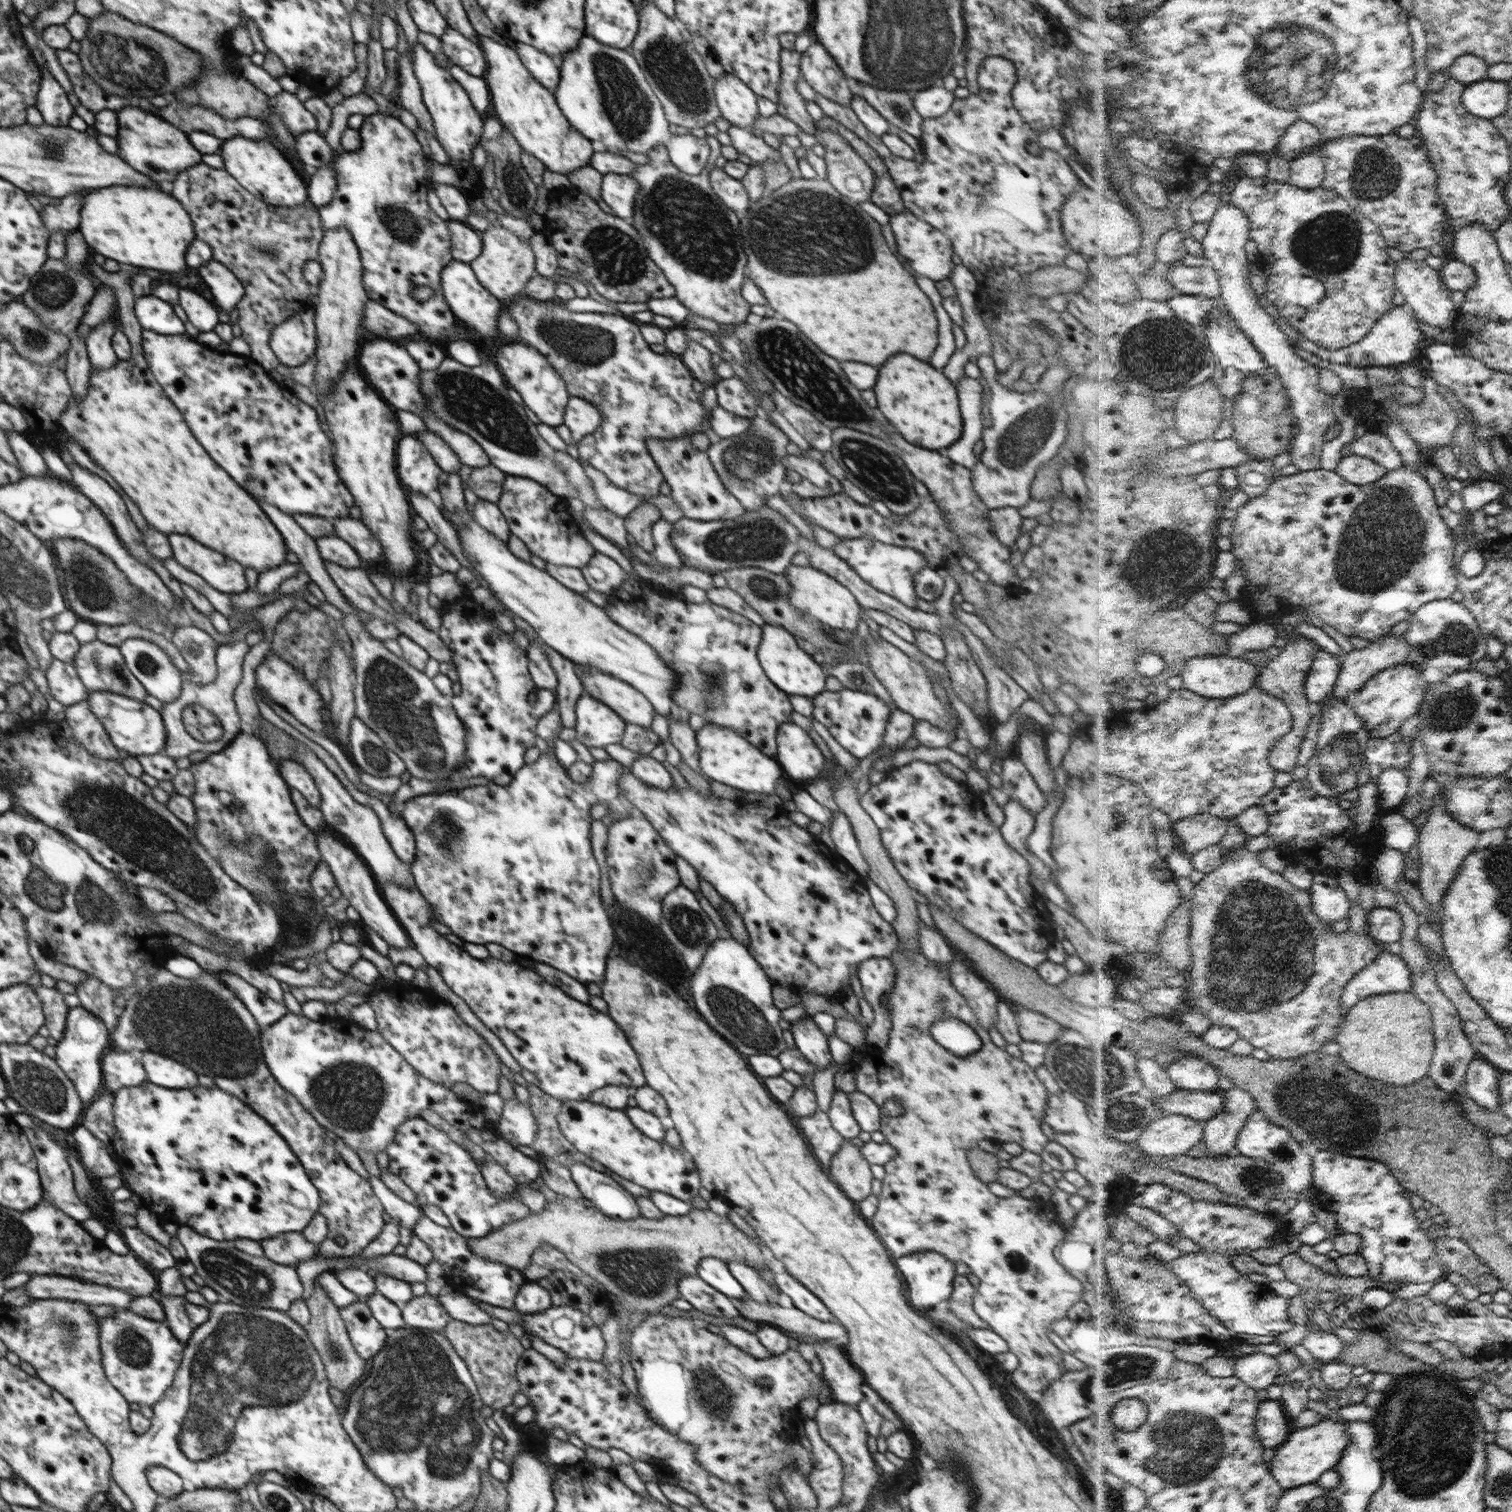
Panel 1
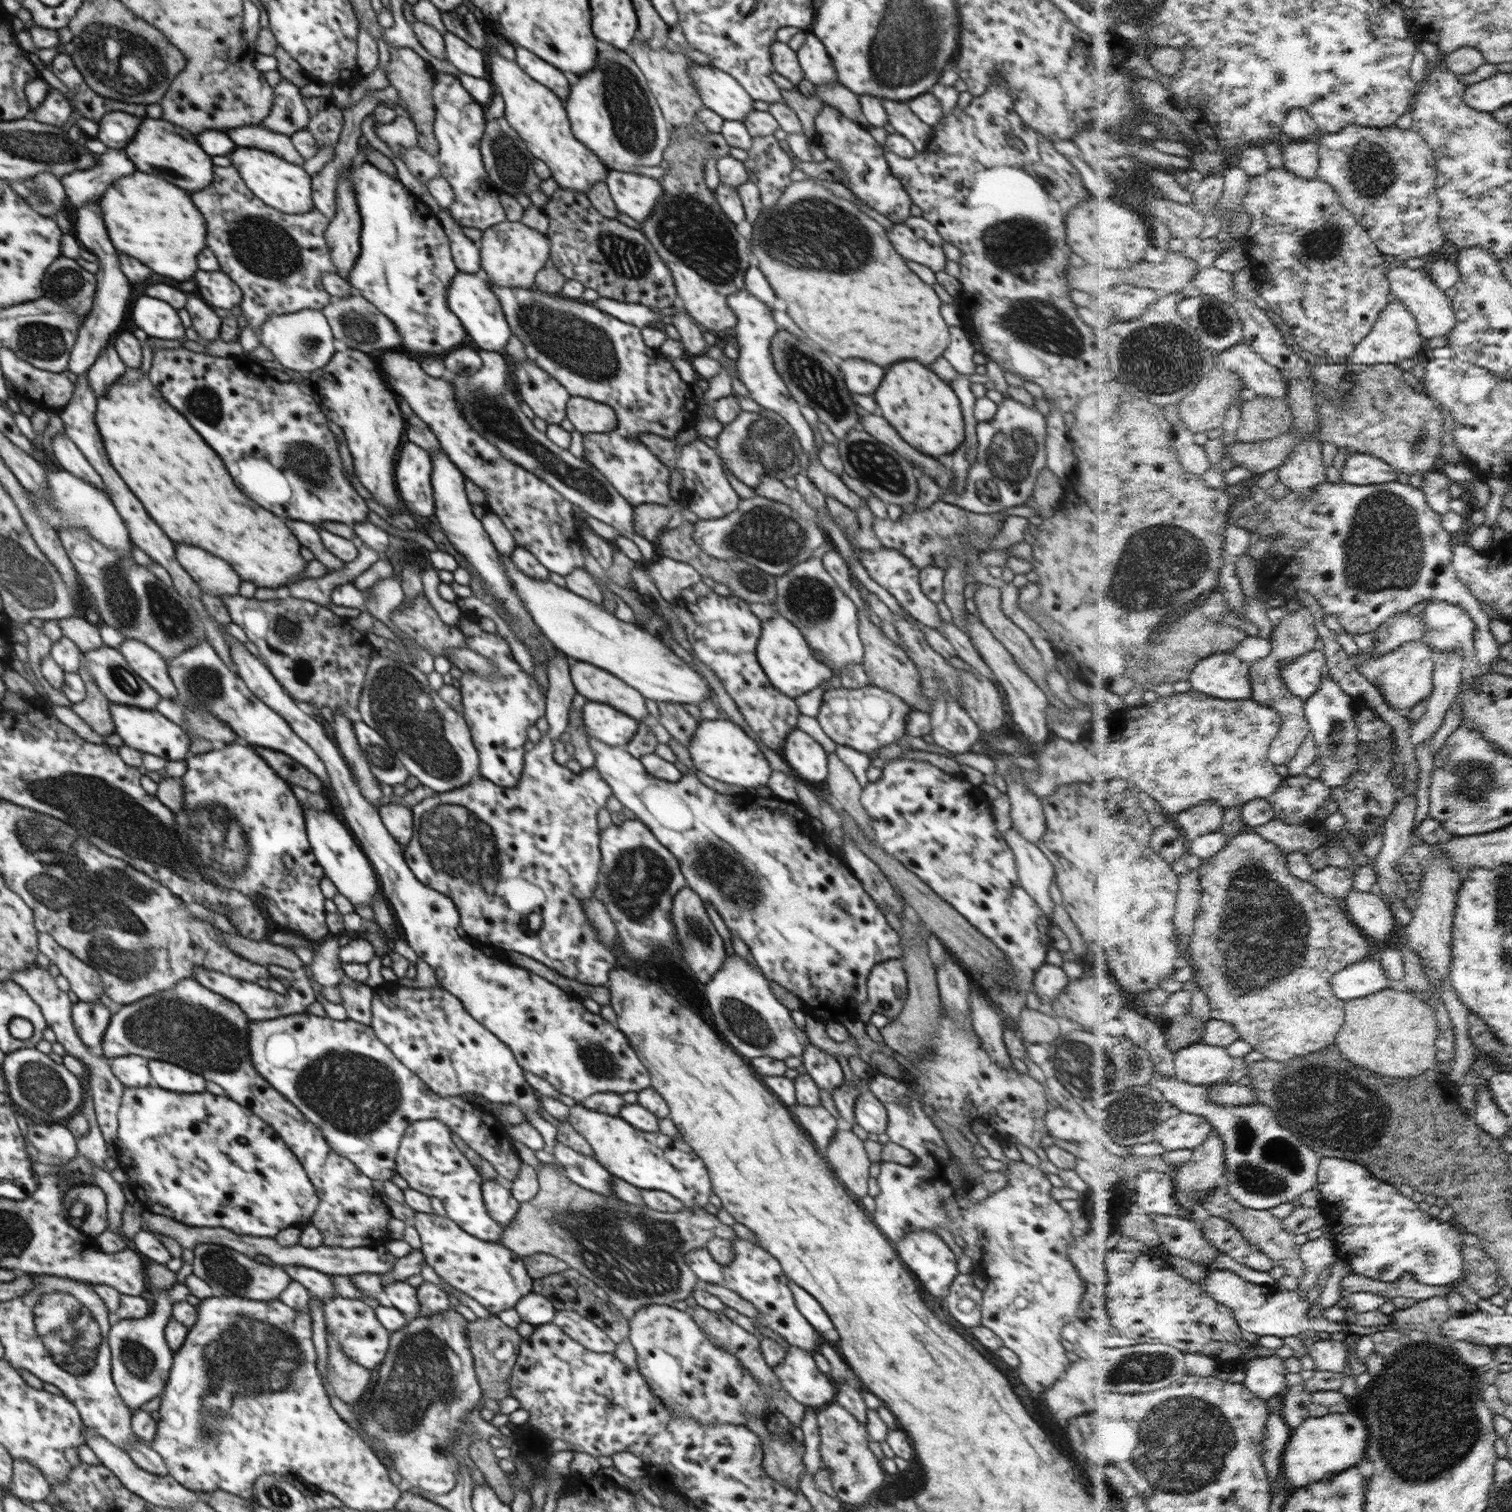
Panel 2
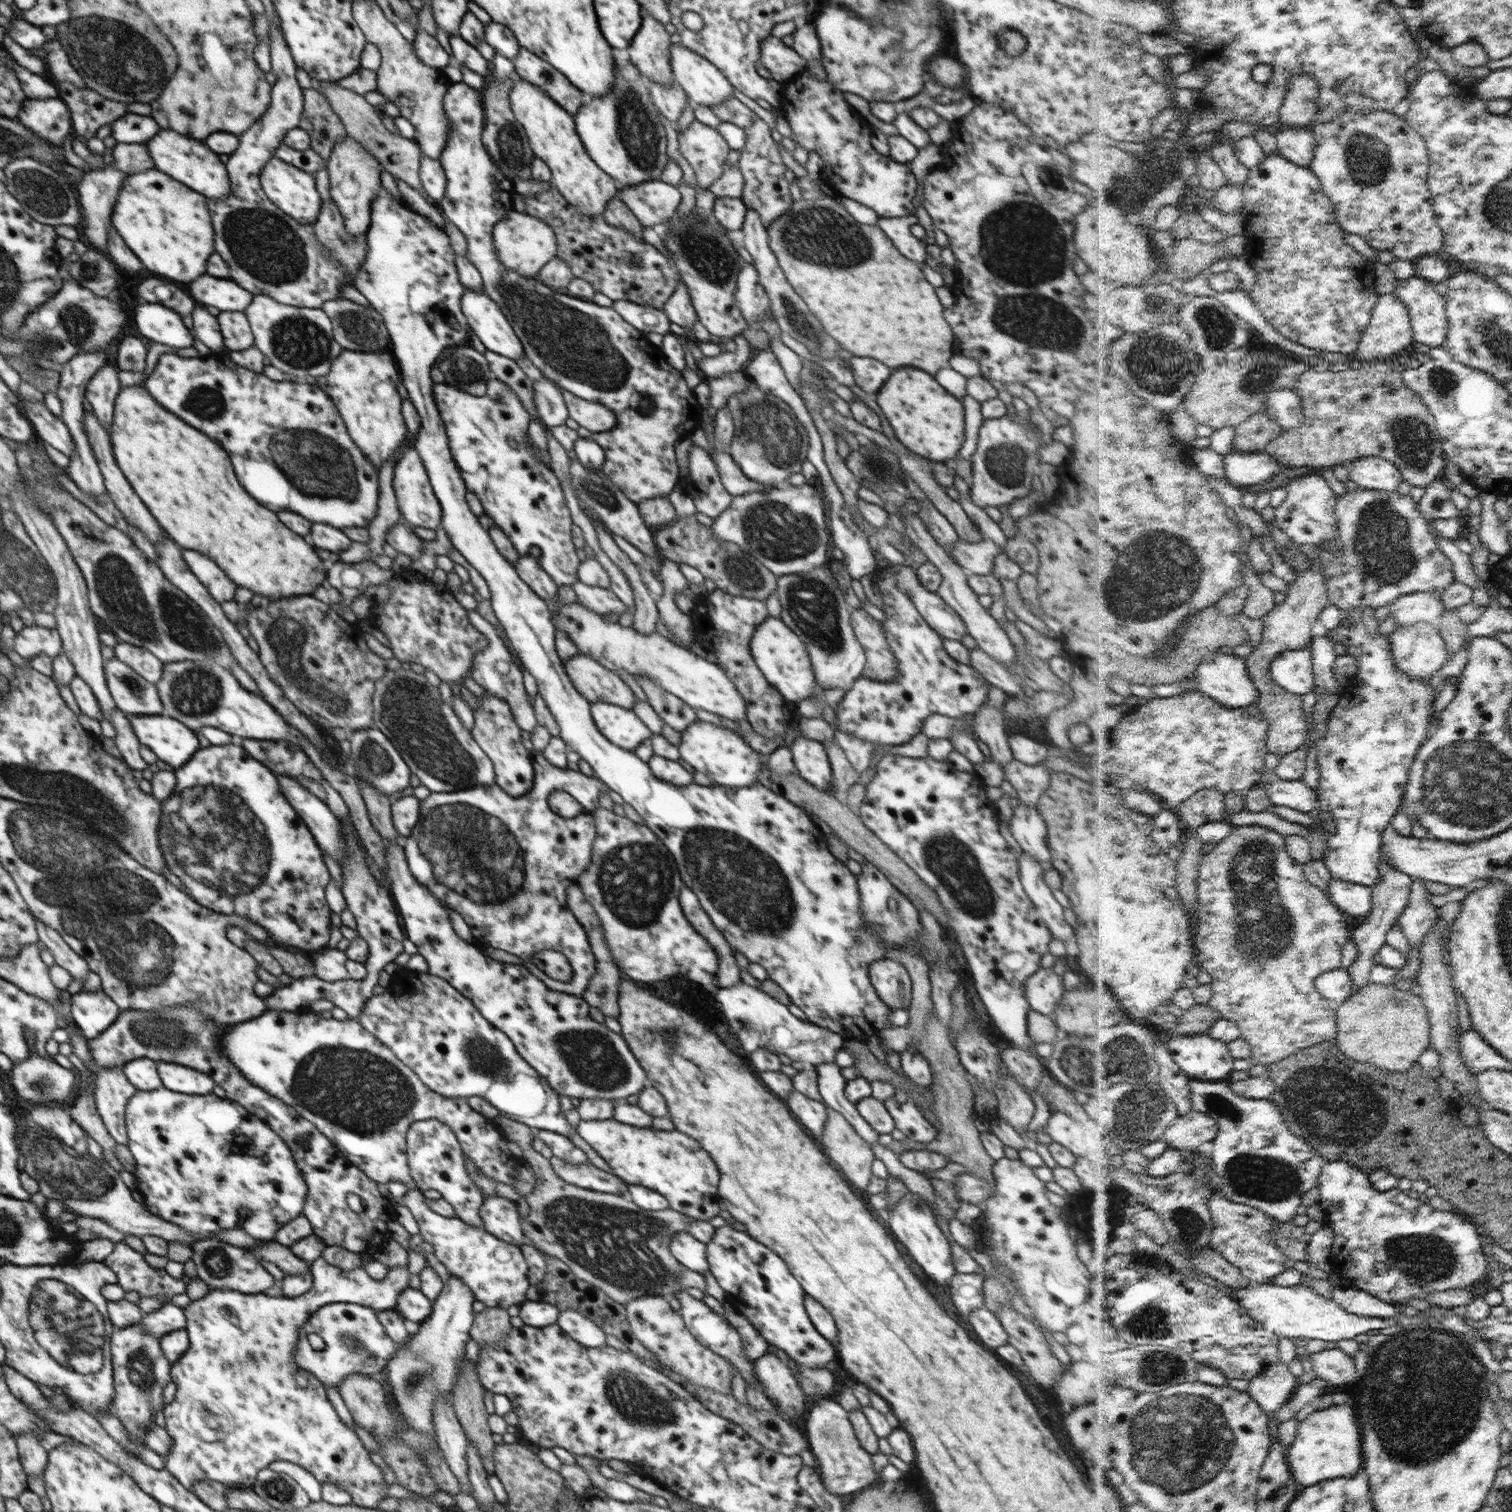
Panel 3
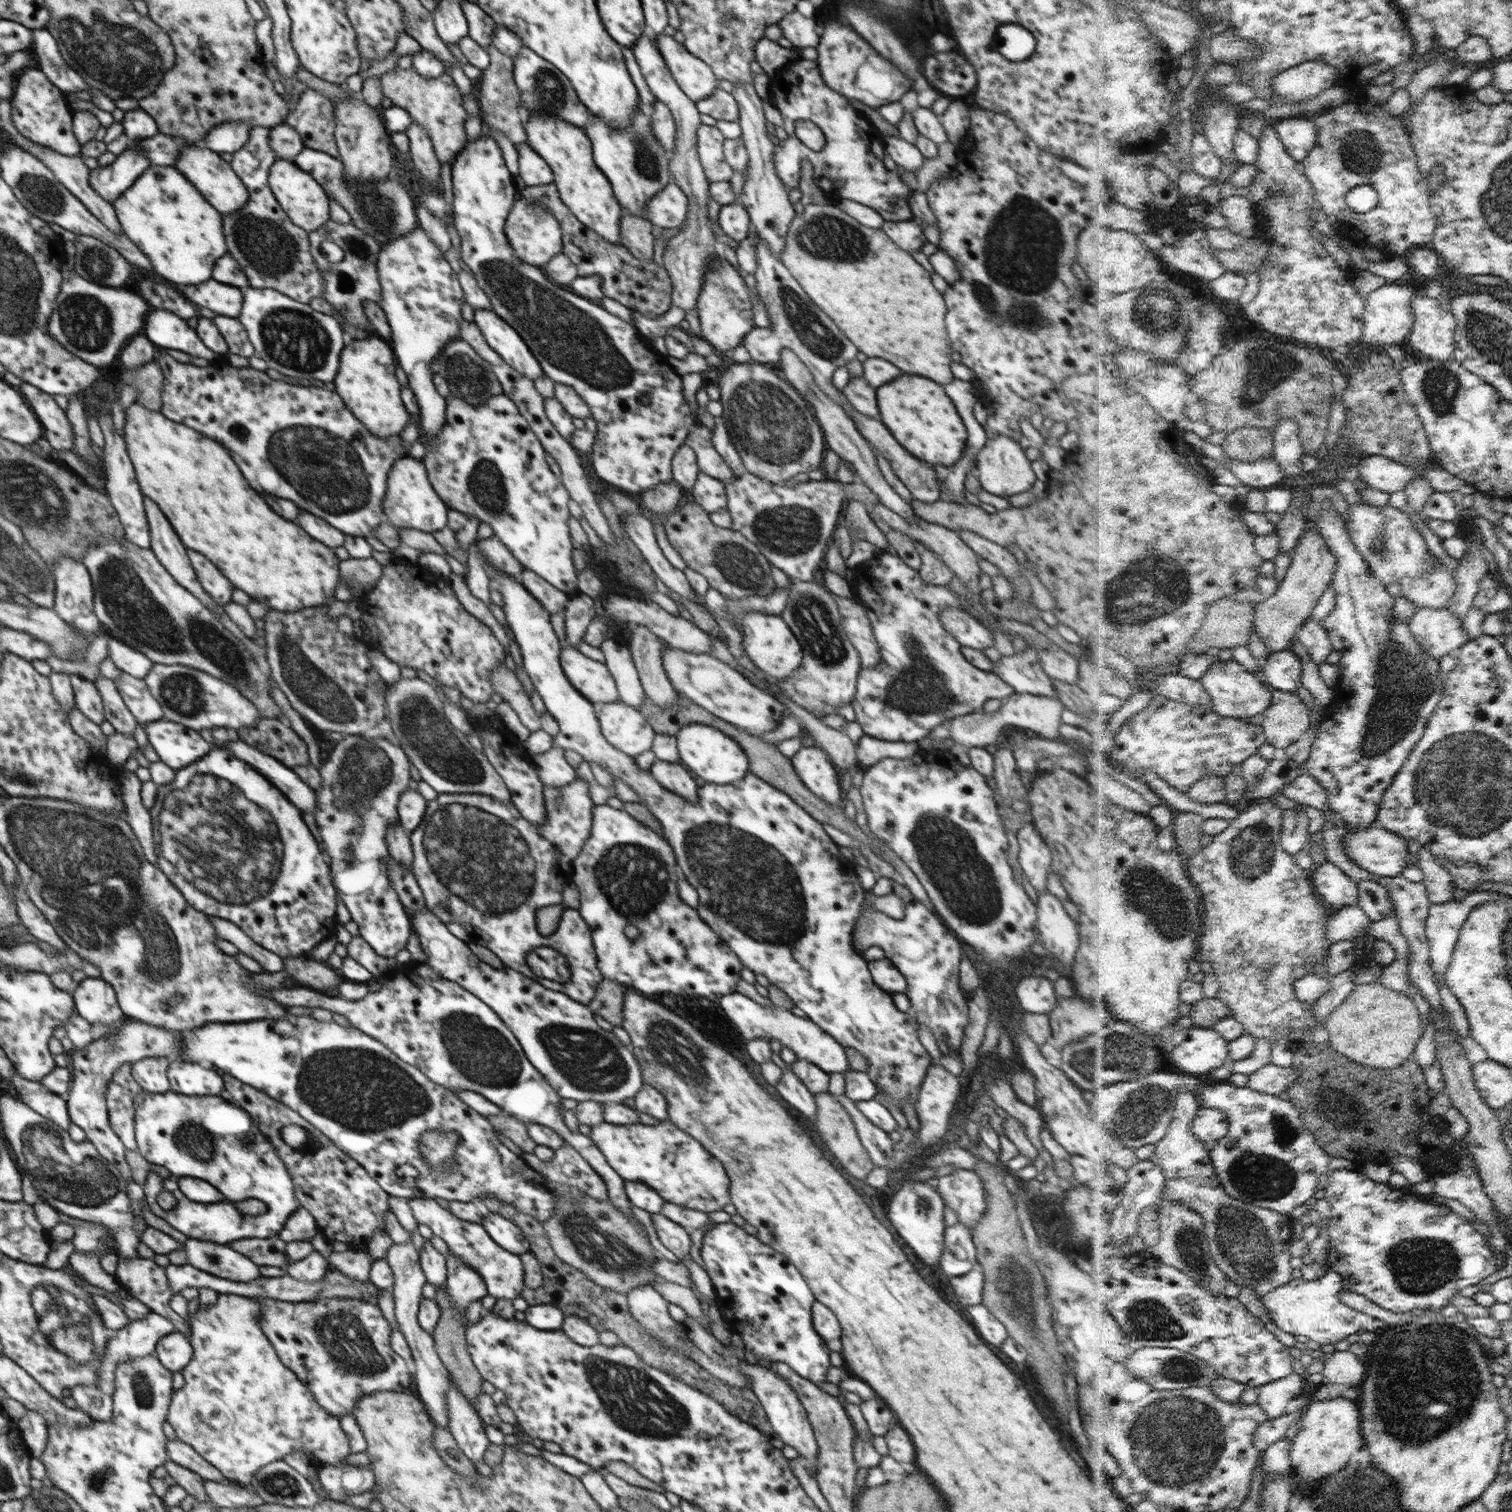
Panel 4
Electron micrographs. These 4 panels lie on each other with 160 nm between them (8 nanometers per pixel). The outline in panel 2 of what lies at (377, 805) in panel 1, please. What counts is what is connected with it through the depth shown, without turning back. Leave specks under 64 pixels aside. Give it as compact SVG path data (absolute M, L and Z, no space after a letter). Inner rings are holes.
M390 802L380 805L378 812L388 832L405 849L414 836L413 810L404 804Z

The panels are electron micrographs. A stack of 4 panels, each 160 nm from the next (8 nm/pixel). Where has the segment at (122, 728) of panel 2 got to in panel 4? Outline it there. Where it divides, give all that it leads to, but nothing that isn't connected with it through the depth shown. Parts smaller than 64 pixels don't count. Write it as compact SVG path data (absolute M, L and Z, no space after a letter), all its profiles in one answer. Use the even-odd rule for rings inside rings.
M164 718L144 724L147 737L159 758L175 771L206 756L210 744L198 731Z

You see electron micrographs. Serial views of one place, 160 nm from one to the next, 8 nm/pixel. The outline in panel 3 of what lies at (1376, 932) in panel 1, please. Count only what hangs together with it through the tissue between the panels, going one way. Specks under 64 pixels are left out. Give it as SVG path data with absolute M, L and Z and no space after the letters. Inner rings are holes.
M1333 879L1330 882L1329 890L1337 905L1342 908L1342 910L1345 910L1354 922L1366 920L1370 916L1374 908L1373 887L1355 882Z

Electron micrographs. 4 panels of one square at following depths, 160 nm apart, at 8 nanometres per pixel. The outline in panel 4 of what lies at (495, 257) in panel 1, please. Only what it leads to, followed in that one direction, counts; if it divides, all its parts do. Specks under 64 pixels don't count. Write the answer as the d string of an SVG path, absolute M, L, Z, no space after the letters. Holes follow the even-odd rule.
M522 196L514 201L505 223L505 235L511 247L523 263L535 267L544 266L553 256L562 253L562 229L558 219L546 207L538 203L528 203Z

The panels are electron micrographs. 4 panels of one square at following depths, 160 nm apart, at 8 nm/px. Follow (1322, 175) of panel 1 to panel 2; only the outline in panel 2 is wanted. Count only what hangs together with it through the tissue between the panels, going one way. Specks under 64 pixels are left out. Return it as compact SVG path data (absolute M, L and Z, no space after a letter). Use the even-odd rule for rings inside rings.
M1289 141L1284 144L1286 167L1296 175L1315 179L1321 174L1321 145L1313 141Z

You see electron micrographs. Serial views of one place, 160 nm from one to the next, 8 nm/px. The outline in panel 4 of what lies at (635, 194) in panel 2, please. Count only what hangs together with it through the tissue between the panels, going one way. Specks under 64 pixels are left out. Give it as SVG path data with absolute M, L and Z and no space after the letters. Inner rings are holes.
M670 182L662 190L658 191L652 200L647 202L646 220L650 221L655 229L678 228L682 227L687 218L688 197L684 191L676 184Z

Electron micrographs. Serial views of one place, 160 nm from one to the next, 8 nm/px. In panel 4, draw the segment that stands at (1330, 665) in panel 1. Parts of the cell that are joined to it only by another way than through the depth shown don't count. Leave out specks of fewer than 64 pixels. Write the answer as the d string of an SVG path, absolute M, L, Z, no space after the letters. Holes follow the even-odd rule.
M1292 649L1274 652L1263 666L1264 680L1273 688L1296 693L1303 684L1304 663Z

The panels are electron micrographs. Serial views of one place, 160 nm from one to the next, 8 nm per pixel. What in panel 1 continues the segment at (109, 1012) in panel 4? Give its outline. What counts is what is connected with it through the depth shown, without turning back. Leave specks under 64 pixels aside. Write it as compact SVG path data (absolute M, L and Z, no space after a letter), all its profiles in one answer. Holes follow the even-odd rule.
M80 1006L69 1008L64 1037L58 1041L55 1048L54 1060L57 1066L74 1083L74 1088L80 1095L84 1106L90 1105L99 1097L104 1086L101 1061L103 1054L110 1048L110 1036L106 1024Z

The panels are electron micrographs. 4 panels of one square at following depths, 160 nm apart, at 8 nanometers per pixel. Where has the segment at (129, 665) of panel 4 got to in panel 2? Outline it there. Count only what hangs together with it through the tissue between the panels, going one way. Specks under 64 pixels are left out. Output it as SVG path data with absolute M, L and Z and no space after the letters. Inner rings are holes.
M126 639L117 650L136 674L141 676L161 698L175 700L177 687L169 675L169 660L158 655L150 646L133 639Z

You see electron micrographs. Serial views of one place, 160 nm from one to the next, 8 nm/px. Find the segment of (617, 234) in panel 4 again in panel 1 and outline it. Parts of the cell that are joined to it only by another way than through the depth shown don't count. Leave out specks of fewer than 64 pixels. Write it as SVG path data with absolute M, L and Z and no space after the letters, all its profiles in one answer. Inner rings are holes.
M479 36L478 43L488 63L489 74L484 80L490 92L492 108L523 150L540 160L546 170L562 175L589 166L590 157L595 153L591 140L582 136L568 122L558 107L555 94L530 75L512 43L482 36Z

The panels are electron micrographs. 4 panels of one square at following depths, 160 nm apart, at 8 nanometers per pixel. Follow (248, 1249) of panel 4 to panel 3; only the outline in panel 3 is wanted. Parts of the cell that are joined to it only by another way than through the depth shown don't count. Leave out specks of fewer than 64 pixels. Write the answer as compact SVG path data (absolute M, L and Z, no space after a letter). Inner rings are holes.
M264 1242L264 1244L256 1246L254 1256L258 1260L266 1258L268 1262L276 1264L286 1274L305 1275L308 1272L309 1264L302 1262L301 1258L298 1258L290 1250L290 1247L282 1246L278 1242Z

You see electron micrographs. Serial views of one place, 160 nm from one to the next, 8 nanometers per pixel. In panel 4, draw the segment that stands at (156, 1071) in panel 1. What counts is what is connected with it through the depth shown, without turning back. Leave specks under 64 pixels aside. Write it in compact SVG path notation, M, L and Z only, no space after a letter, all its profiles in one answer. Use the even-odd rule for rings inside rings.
M170 1062L167 1077L170 1091L186 1096L220 1096L225 1089L224 1078L216 1070L206 1070L200 1064Z

